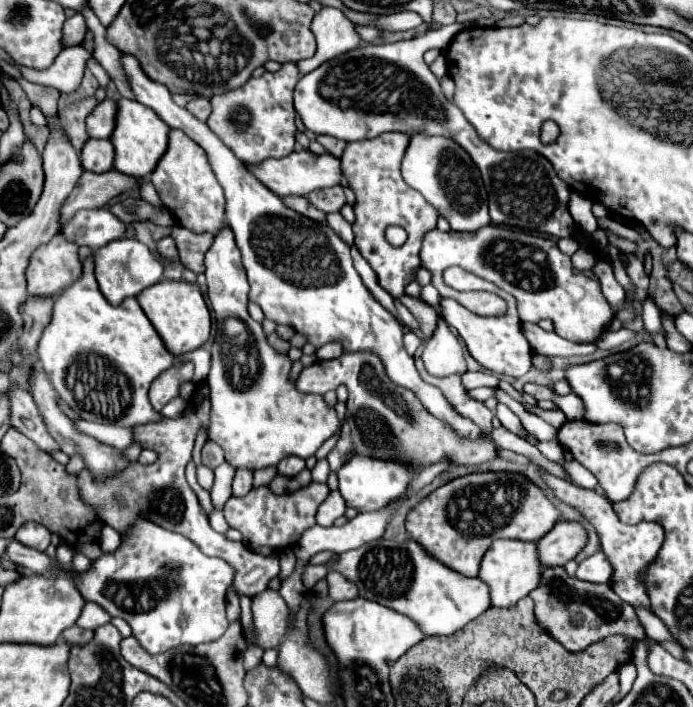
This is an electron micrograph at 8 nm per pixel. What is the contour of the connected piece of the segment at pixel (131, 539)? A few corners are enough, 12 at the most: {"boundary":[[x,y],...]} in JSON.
{"boundary":[[136,515],[84,573],[8,545],[66,573],[150,653],[228,629],[234,577],[194,541]]}

